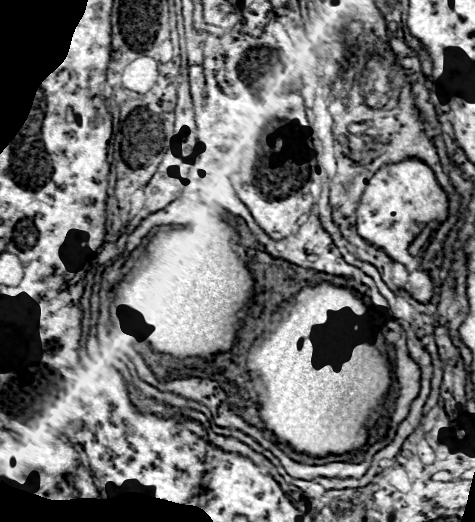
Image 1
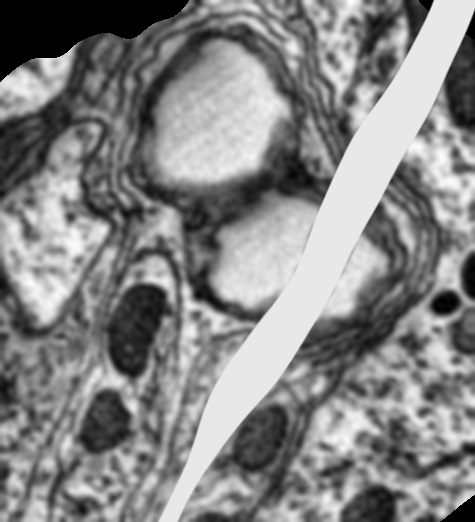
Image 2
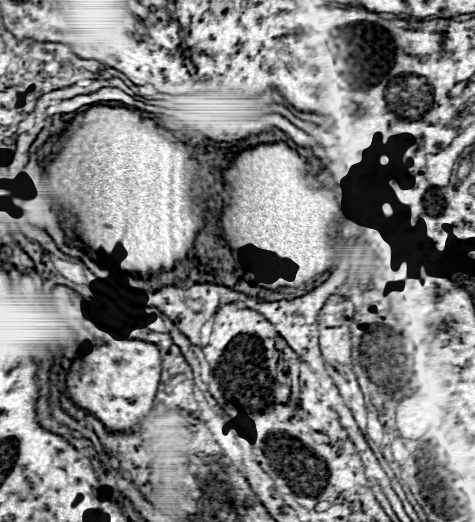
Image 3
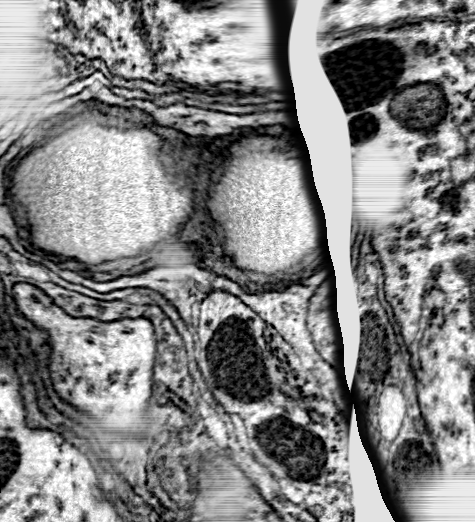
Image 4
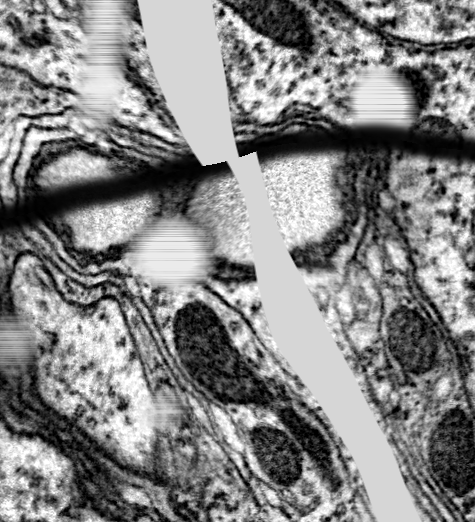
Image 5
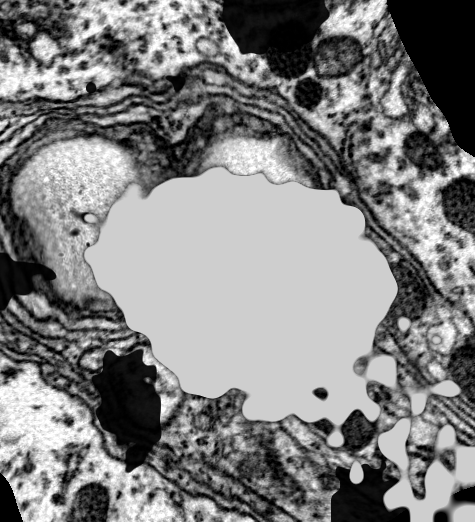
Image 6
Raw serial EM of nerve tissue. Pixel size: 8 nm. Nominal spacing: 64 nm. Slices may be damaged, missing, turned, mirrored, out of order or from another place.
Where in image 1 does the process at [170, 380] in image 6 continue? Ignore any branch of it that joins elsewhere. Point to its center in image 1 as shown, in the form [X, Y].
[399, 200]

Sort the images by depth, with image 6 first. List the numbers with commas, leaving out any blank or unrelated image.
6, 1, 3, 4, 2, 5

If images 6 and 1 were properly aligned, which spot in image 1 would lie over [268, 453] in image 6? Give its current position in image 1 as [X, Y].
[352, 71]

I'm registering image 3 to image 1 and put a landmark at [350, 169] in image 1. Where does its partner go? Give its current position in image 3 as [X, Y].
[175, 394]

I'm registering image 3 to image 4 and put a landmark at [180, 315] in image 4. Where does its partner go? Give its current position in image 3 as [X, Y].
[188, 342]

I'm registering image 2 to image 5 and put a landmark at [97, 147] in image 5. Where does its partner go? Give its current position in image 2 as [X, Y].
[286, 71]

